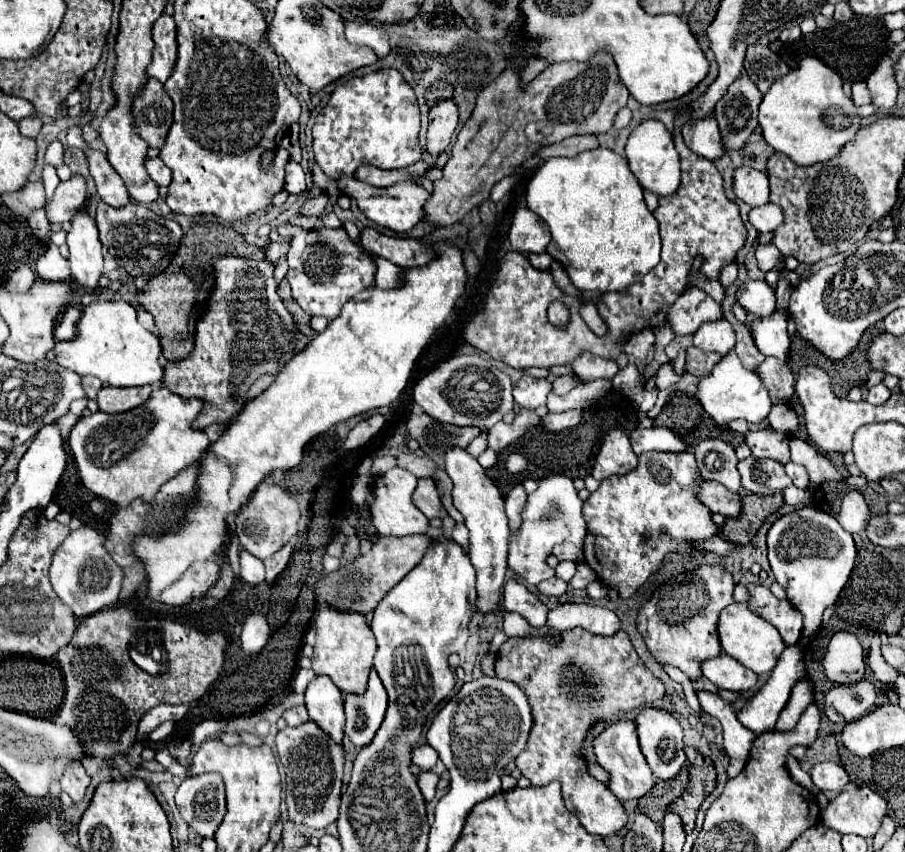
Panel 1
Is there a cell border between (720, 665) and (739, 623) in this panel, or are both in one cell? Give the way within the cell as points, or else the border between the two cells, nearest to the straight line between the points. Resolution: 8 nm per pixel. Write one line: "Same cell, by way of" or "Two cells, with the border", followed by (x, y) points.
Two cells, with the border (722, 653), (732, 656), (735, 660), (741, 662), (744, 667), (750, 668), (755, 674), (759, 675)

